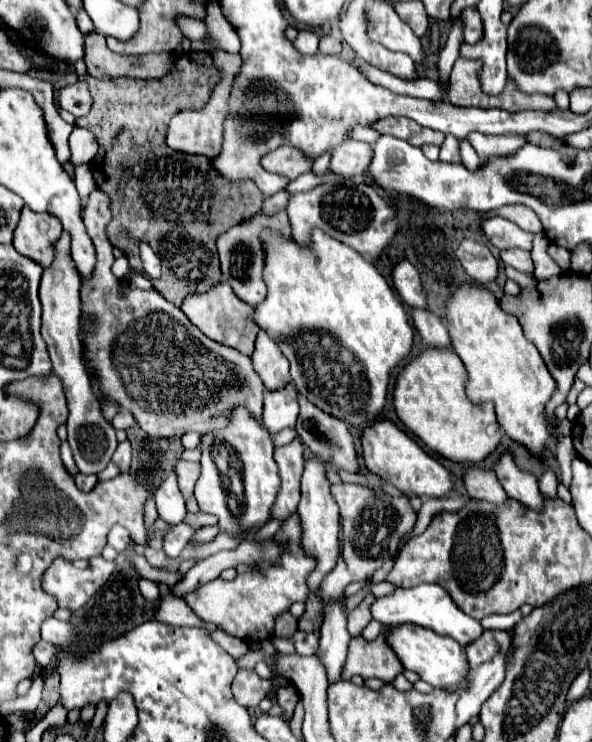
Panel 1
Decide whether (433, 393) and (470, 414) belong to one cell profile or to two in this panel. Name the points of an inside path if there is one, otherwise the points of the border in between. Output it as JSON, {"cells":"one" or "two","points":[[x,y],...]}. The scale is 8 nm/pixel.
{"cells":"one","points":[[442,406]]}

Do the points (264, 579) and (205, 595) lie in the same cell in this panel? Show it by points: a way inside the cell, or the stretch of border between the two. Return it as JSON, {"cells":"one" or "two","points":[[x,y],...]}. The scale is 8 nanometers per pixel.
{"cells":"one","points":[[234,593]]}

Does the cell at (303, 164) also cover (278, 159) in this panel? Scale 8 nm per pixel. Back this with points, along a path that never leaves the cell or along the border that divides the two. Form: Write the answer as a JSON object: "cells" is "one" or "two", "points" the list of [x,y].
{"cells":"one","points":[[301,164]]}

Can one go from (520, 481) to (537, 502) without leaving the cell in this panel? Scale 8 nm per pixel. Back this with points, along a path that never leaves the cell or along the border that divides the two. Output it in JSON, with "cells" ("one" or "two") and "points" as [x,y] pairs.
{"cells":"one","points":[[526,491]]}

